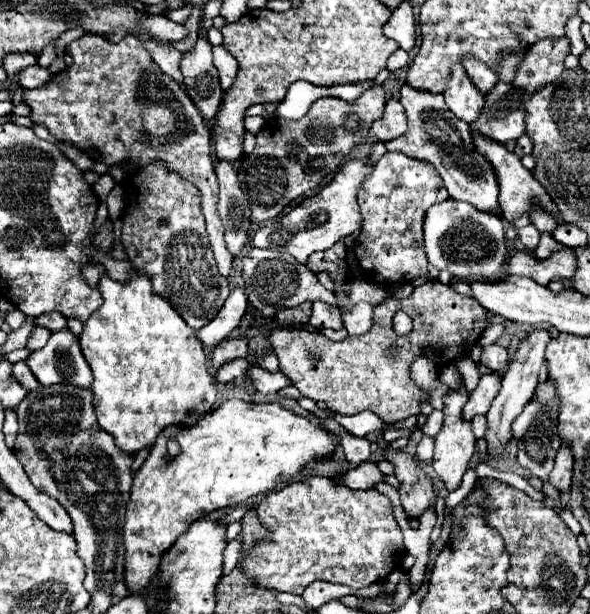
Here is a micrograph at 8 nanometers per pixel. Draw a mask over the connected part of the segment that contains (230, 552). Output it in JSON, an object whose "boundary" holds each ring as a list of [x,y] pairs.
{"boundary":[[[240,534],[226,546],[224,550],[224,574],[230,574],[234,570],[234,566],[238,564],[238,556],[240,556],[240,548],[242,548],[242,538]]]}

